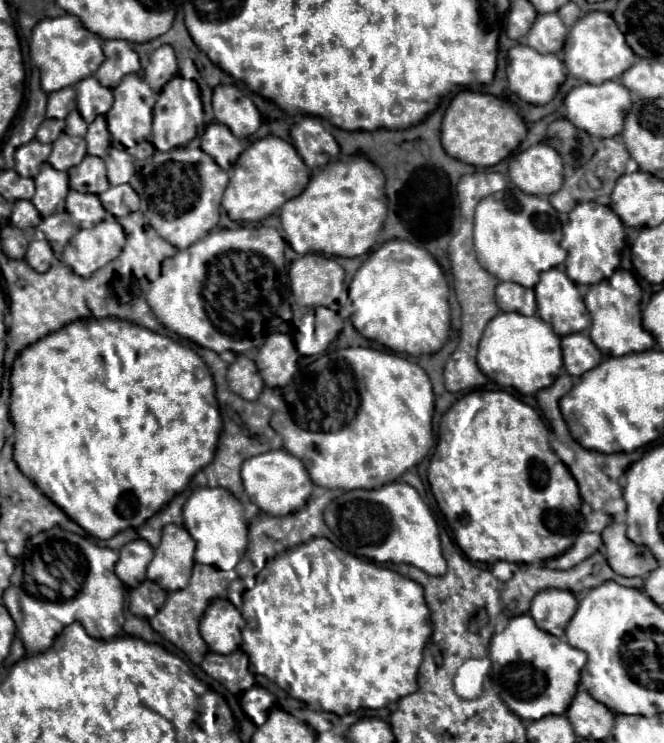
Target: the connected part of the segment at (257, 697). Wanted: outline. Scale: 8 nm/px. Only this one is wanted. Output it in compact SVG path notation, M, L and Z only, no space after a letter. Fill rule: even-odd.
M252 686L246 690L240 700L244 713L256 724L262 726L268 718L268 710L274 706L276 698L262 686Z

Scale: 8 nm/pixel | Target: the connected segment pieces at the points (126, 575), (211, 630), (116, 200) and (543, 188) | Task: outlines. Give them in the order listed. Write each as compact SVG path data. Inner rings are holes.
M138 538L128 542L126 546L120 548L116 576L128 588L136 588L146 578L146 568L148 568L148 562L152 560L152 554L154 554L154 548L146 540Z
M218 598L204 612L204 618L200 620L200 634L212 652L230 654L242 644L240 630L244 626L246 620L238 608L230 600Z
M120 184L120 186L110 186L104 194L100 194L102 206L116 218L126 216L134 210L140 208L140 198L132 190L130 184Z
M548 144L530 146L518 152L508 162L510 180L534 196L550 196L562 186L562 158Z

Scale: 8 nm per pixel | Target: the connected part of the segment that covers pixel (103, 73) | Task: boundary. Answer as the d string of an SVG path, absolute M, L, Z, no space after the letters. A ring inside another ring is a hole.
M104 40L102 50L104 50L106 60L100 64L100 70L96 70L96 74L94 74L102 86L116 88L118 82L122 80L122 76L140 70L138 54L132 50L130 42Z

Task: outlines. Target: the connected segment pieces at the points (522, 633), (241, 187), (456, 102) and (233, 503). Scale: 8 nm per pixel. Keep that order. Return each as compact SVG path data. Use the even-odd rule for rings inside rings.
M530 614L512 618L502 632L492 636L488 658L492 662L492 682L498 686L500 698L522 720L564 714L576 694L580 670L586 664L582 650L540 630Z
M266 136L248 146L236 160L234 168L230 170L230 184L224 192L222 206L232 220L258 222L270 216L286 200L298 196L306 188L308 180L310 170L298 156L296 148L278 136Z
M462 90L450 102L442 120L442 146L448 156L472 166L494 166L518 148L526 136L524 120L514 106L498 96ZM474 94L474 96L468 96Z
M196 488L184 504L184 528L196 542L194 560L220 570L232 570L248 548L248 520L242 500L226 488Z

